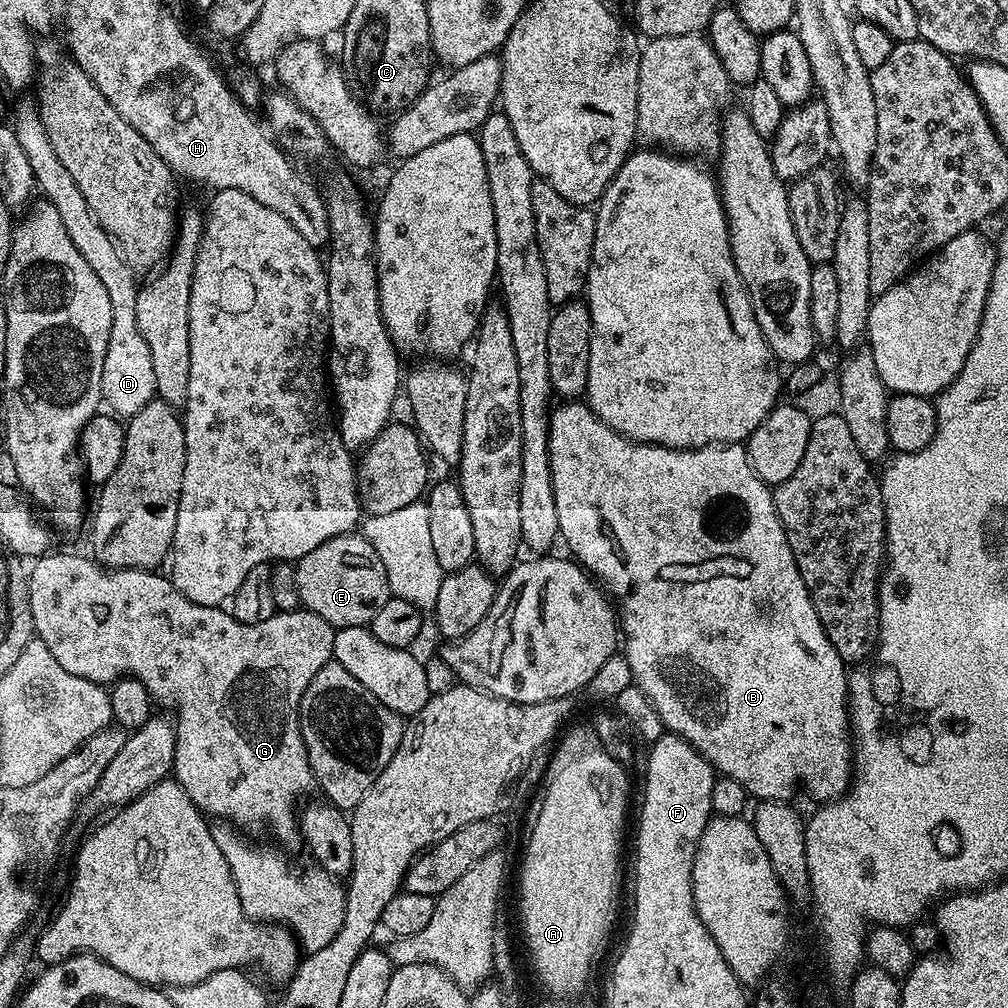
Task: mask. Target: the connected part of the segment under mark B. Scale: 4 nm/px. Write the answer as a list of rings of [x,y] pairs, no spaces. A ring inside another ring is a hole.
[[[587,403],[558,404],[551,409],[548,418],[548,449],[560,536],[573,552],[569,553],[607,589],[618,605],[622,655],[630,662],[632,683],[642,690],[642,694],[646,694],[646,698],[650,698],[665,729],[697,748],[721,777],[728,776],[740,782],[747,795],[752,798],[756,796],[757,801],[791,801],[799,784],[816,802],[831,802],[844,795],[850,787],[854,767],[854,740],[850,735],[848,710],[849,669],[838,650],[834,650],[814,610],[814,602],[806,590],[806,582],[802,582],[790,542],[786,542],[782,522],[776,513],[772,501],[773,489],[764,484],[758,474],[754,474],[747,447],[743,443],[709,444],[706,448],[664,448],[660,444],[639,444],[606,426],[606,422],[599,420]]]

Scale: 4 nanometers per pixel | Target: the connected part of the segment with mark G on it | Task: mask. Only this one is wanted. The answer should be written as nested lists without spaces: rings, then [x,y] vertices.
[[[56,552],[45,554],[35,561],[36,564],[27,573],[28,601],[32,611],[32,626],[35,635],[46,644],[46,649],[54,654],[59,665],[71,674],[80,678],[89,679],[90,682],[103,686],[111,686],[117,680],[131,678],[142,682],[146,690],[152,695],[153,701],[164,708],[173,708],[176,711],[174,723],[176,726],[176,745],[174,746],[174,762],[172,772],[177,784],[186,790],[190,802],[204,813],[205,817],[213,818],[220,822],[231,822],[236,826],[242,824],[265,824],[278,839],[284,844],[292,844],[301,839],[298,823],[298,804],[296,799],[307,794],[314,788],[314,777],[308,756],[304,752],[304,743],[300,733],[300,703],[302,694],[306,694],[306,686],[310,686],[310,678],[322,670],[332,660],[334,638],[337,629],[332,627],[326,618],[307,610],[295,612],[277,612],[276,615],[266,618],[266,622],[243,624],[232,617],[231,611],[217,606],[198,606],[190,602],[175,588],[167,575],[147,568],[105,568],[95,559],[87,560],[84,556],[75,556],[72,552]]]

